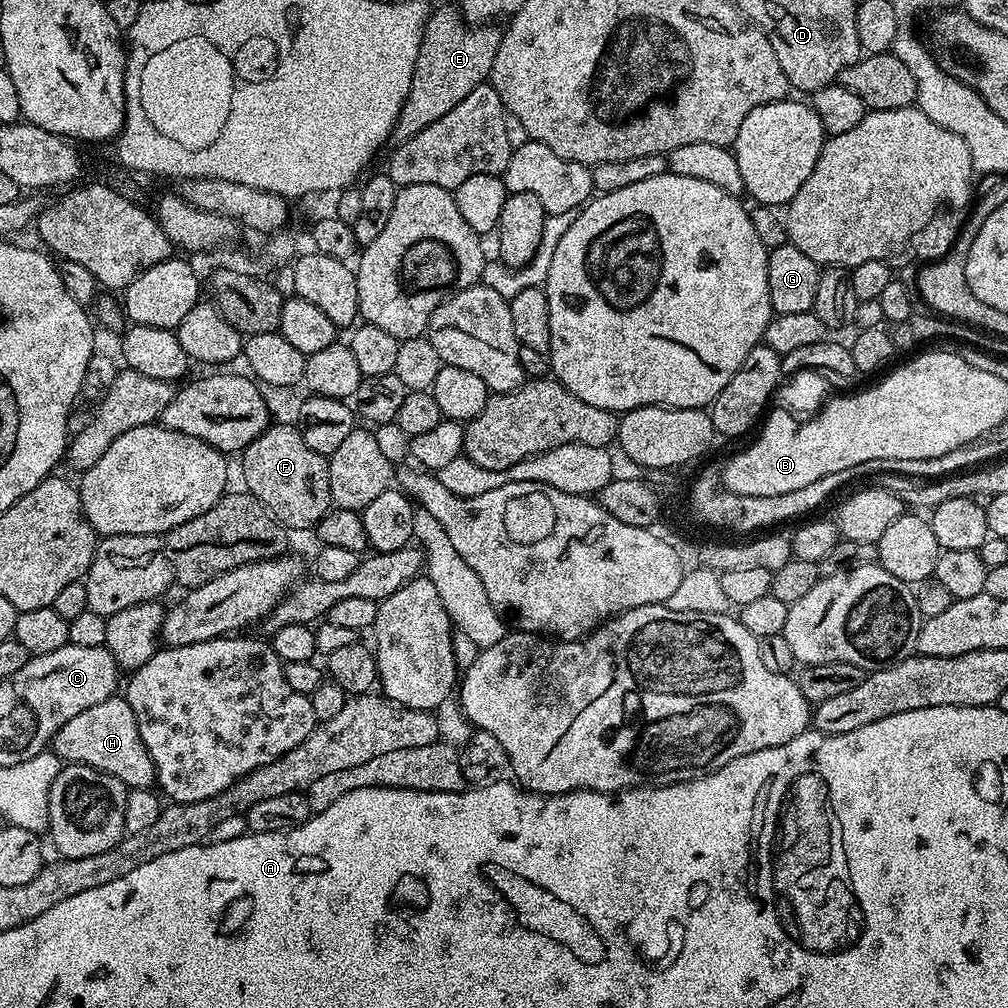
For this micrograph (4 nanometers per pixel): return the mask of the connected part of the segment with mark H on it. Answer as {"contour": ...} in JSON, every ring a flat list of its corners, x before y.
{"contour":[[123,695,111,696,106,702,98,702,98,706,90,706,90,710,82,710,82,714,74,714,70,722,66,722,52,735,51,751,69,764,85,764,94,766,106,774,114,774,129,789,152,788,156,784,156,767,142,742,142,734,138,734,138,722,134,718,134,710,130,710,127,699]]}

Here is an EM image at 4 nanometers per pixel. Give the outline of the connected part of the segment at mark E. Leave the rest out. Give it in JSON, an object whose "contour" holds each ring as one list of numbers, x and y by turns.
{"contour":[[444,4,440,9,433,11,428,17,427,24,424,25,424,37,418,50,418,62,414,66,414,78,410,86,410,94,402,106,402,110,396,119,396,125,392,127,391,139,399,142,409,140,418,130,430,126,430,122,438,122,442,114,447,114,449,110,454,110,470,90,474,90,479,84,485,83,491,77,494,66,494,54,498,54,500,45,501,29,491,23,479,26,469,26,464,17,460,15,459,7]]}

